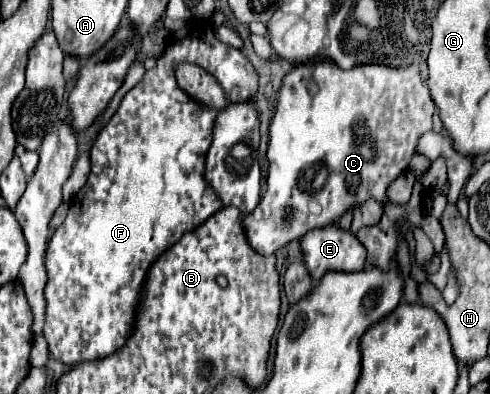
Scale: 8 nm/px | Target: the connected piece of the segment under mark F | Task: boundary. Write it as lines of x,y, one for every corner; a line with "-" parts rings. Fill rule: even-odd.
190,22
170,36
170,44
156,68
146,70
140,84
122,98
120,108
100,130
90,148
90,174
70,204
72,214
58,226
46,250
48,284
44,288
46,318
42,336
48,342
50,358
62,364
74,366
84,360
98,360
124,346
132,330
138,294
148,268
164,250
178,242
182,234
198,228
220,210
218,198
206,190
202,178
202,166
218,112
198,106
178,88
174,74
176,66
184,62
202,66
210,72
224,88
230,102
248,100
258,90
258,74
246,56
240,50
218,42
214,30
206,28
204,22

